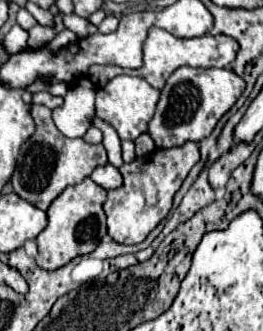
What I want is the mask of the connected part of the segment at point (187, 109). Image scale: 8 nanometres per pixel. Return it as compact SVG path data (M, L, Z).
M179 67L161 89L157 111L149 123L149 135L159 149L177 147L187 141L201 141L209 137L217 121L235 105L245 91L245 81L233 75L231 69L193 69Z

